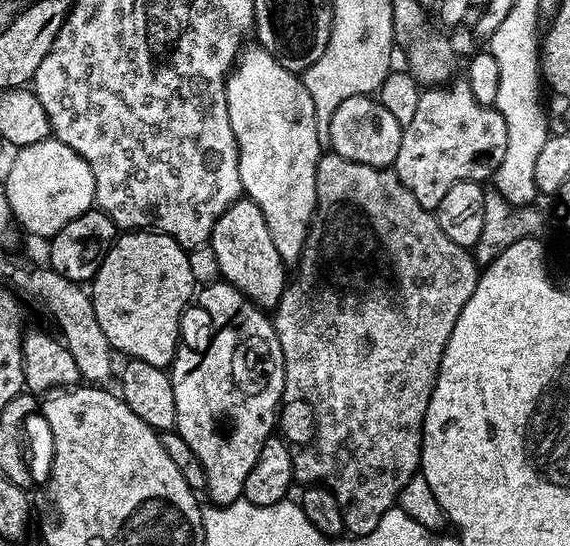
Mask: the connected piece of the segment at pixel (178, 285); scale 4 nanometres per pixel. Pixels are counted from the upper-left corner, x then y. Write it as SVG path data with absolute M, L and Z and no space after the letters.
M127 231L122 235L116 236L115 241L111 245L111 250L104 255L103 261L99 265L99 270L96 271L89 285L95 318L105 335L105 339L110 343L112 350L119 352L120 349L125 355L124 358L153 363L153 367L157 367L158 369L167 369L171 362L175 360L175 351L181 345L181 341L179 341L179 320L182 319L183 312L187 309L187 304L190 301L192 304L193 294L197 289L197 282L193 279L193 271L189 271L189 259L187 255L188 250L184 249L173 238L164 233L154 231Z

